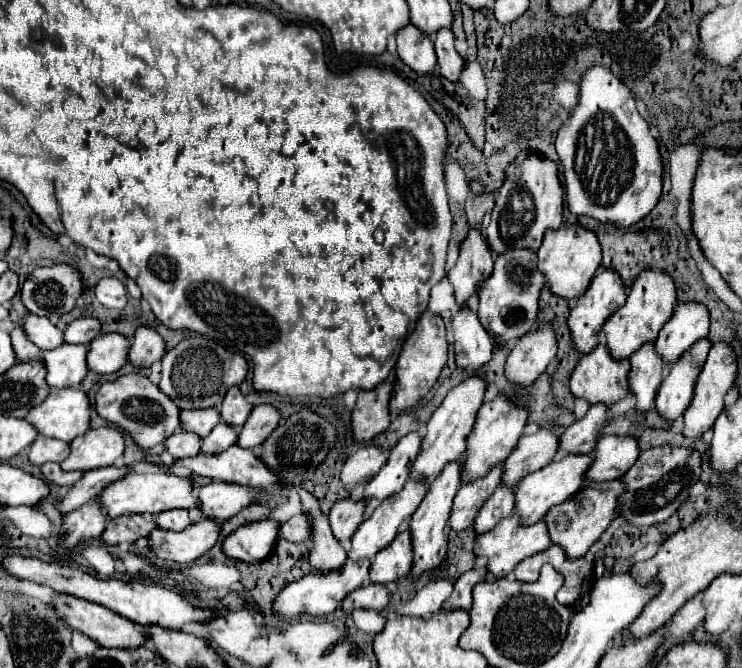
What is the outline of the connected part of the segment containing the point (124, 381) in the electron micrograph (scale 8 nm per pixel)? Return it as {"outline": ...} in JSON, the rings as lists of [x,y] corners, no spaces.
{"outline":[[[128,374],[120,376],[114,382],[104,382],[94,400],[96,412],[106,422],[122,428],[122,432],[130,434],[132,440],[142,448],[148,450],[156,444],[162,444],[174,430],[180,426],[180,410],[166,394],[158,390],[146,376],[142,374]]]}

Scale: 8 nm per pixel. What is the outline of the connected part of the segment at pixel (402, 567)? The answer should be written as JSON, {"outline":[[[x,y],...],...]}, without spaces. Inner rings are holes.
{"outline":[[[400,532],[390,546],[380,550],[370,564],[370,582],[388,584],[408,576],[412,568],[412,540],[410,532]]]}

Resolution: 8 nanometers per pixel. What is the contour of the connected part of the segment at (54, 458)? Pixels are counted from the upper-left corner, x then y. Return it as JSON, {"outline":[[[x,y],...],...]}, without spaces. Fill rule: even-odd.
{"outline":[[[38,436],[30,446],[28,460],[36,466],[42,466],[44,462],[62,462],[68,454],[70,454],[70,446],[66,442]]]}

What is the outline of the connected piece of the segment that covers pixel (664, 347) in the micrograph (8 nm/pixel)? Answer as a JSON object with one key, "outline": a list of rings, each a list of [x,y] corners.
{"outline":[[[696,302],[676,306],[676,312],[662,326],[654,344],[654,350],[662,358],[664,366],[676,364],[686,350],[690,350],[700,338],[708,336],[708,316],[706,306]]]}

